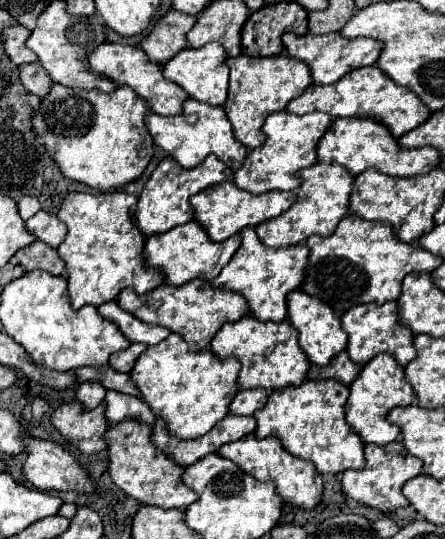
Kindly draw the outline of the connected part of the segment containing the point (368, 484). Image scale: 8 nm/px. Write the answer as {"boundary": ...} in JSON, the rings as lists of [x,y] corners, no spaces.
{"boundary":[[[395,441],[389,443],[385,447],[377,447],[377,445],[365,445],[365,459],[367,465],[361,471],[345,471],[343,473],[343,493],[363,505],[369,505],[373,509],[379,509],[383,513],[393,513],[401,507],[407,507],[409,501],[403,497],[401,487],[405,485],[405,481],[417,477],[423,469],[423,461],[409,455],[407,449]]]}

